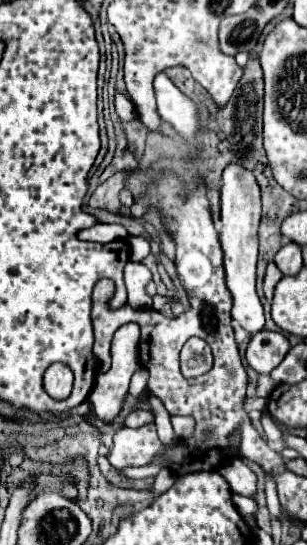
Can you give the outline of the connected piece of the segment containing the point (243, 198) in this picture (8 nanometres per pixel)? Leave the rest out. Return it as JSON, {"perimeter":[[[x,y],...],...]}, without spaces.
{"perimeter":[[[229,163],[221,179],[221,249],[227,273],[227,287],[233,295],[231,317],[249,333],[257,333],[265,325],[263,305],[255,293],[255,267],[257,267],[257,229],[261,223],[261,193],[259,183],[251,171],[239,163]]]}

